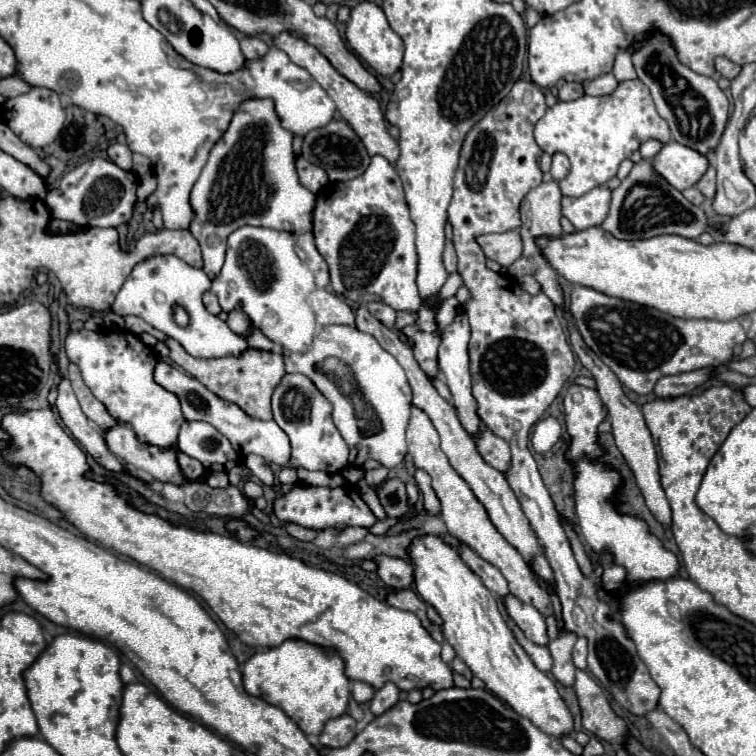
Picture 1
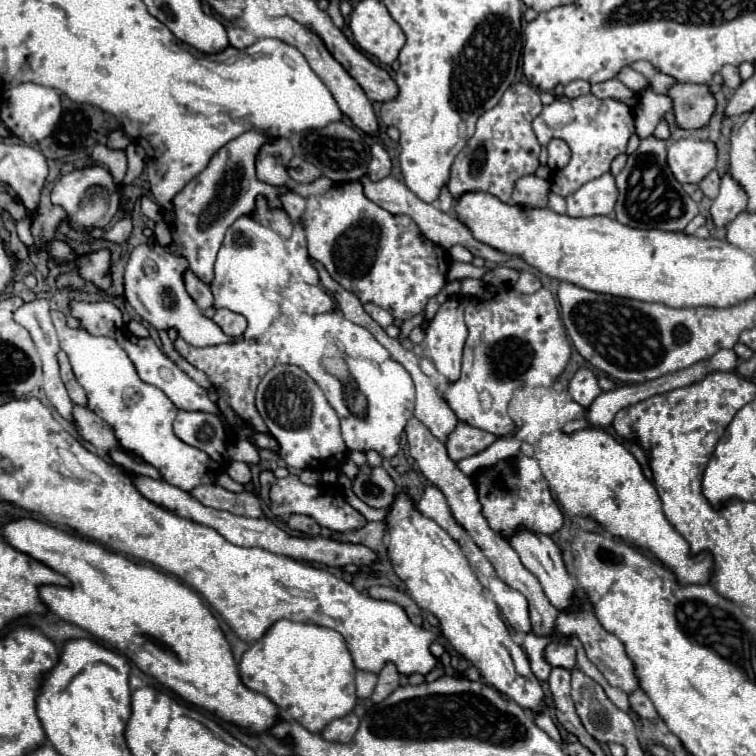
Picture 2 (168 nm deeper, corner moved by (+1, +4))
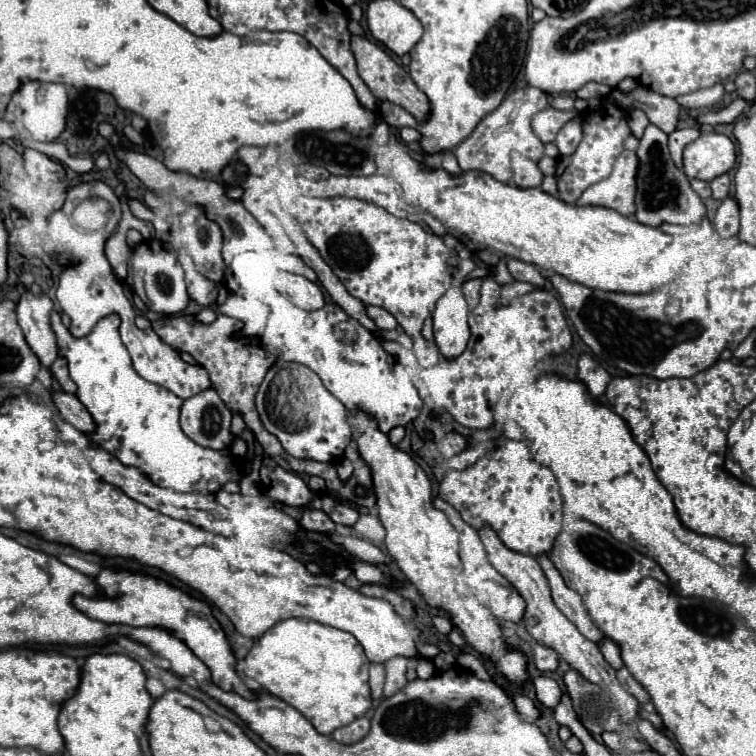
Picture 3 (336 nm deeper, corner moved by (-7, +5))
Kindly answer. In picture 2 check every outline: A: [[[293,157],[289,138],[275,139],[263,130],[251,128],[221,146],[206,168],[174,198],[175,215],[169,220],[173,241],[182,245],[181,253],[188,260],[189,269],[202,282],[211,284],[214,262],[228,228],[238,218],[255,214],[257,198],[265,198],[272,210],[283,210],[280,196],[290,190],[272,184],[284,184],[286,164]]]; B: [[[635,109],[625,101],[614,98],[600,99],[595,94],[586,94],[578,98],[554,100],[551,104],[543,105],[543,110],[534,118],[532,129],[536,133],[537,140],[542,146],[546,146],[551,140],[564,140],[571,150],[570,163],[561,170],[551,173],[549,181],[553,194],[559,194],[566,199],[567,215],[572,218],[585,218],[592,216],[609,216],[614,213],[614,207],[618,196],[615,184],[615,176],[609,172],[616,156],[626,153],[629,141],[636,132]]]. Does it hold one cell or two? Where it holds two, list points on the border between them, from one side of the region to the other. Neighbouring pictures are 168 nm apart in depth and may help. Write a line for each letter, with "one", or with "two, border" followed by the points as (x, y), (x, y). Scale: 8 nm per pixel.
A: two, border (274, 138), (259, 150), (255, 160), (256, 175), (271, 184)
B: two, border (608, 171), (586, 181), (577, 190), (564, 198)

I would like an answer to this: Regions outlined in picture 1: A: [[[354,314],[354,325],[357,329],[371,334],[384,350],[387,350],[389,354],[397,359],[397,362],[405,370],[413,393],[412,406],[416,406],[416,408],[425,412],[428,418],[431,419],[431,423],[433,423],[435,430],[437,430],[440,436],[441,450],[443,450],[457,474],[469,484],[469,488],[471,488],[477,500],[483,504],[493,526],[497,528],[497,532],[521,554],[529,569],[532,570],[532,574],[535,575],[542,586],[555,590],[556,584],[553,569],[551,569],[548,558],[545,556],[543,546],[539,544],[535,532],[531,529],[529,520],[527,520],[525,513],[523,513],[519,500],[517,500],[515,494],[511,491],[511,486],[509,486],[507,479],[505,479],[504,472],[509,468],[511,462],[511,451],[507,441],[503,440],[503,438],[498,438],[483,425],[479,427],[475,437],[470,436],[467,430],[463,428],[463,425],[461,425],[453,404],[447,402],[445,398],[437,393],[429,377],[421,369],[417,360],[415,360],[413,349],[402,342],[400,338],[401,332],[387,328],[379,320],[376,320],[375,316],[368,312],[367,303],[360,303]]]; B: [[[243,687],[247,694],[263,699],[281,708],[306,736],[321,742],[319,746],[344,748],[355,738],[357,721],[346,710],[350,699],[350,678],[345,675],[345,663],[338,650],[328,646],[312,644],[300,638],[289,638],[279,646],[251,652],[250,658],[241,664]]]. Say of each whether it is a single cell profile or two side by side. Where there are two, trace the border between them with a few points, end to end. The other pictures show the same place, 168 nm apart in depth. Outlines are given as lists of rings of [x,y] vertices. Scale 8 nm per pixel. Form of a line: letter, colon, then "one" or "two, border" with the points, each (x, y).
A: two, border (473, 437), (472, 440), (478, 454), (503, 473)
B: two, border (346, 713), (331, 718), (323, 726), (316, 739)

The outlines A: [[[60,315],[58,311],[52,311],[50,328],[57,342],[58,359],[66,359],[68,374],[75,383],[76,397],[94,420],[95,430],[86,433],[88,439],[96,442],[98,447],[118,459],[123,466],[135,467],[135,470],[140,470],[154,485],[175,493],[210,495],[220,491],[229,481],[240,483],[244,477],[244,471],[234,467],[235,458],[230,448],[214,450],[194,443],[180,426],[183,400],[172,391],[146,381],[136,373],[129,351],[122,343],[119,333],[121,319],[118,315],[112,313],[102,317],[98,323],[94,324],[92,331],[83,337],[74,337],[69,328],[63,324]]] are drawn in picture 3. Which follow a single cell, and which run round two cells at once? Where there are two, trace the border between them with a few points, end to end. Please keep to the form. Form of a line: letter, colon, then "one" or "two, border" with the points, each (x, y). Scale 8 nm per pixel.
A: one

